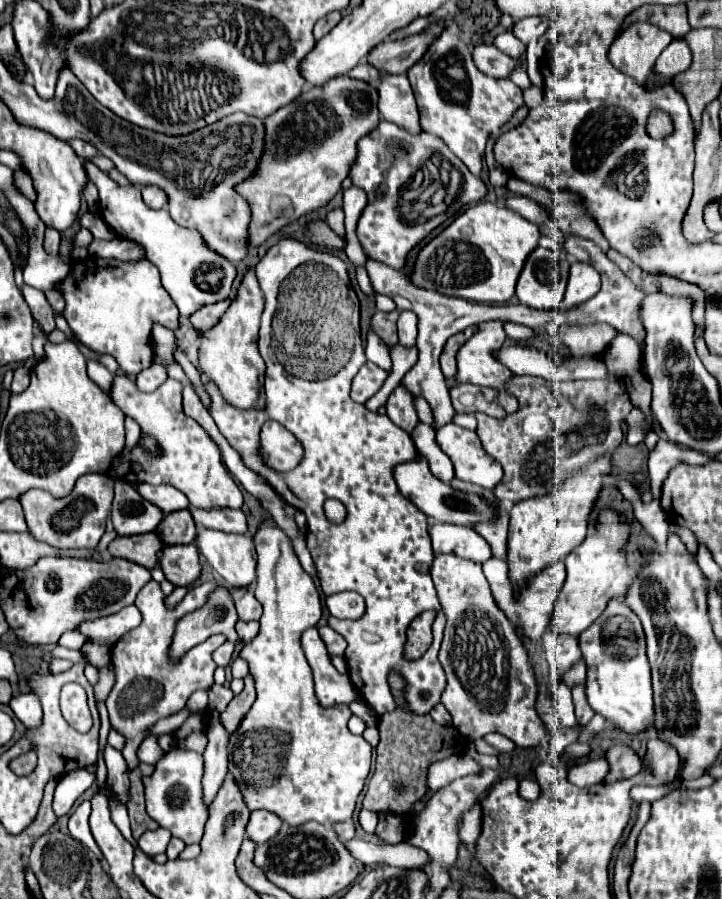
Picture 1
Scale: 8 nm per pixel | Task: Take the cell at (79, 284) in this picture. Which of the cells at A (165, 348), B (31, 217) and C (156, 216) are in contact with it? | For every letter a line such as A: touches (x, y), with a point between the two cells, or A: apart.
A: touches (152, 329)
B: touches (68, 273)
C: touches (163, 285)

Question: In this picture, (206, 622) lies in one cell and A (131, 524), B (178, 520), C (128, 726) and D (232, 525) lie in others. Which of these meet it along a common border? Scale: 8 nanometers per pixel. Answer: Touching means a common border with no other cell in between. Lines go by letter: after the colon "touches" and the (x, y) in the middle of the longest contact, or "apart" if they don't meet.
A: apart
B: apart
C: touches (196, 643)
D: apart

